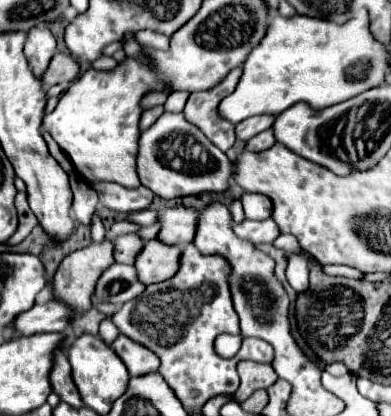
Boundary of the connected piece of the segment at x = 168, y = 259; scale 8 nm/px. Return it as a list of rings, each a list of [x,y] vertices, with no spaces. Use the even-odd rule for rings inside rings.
[[[158,240],[146,242],[144,250],[140,250],[134,262],[140,282],[148,286],[172,278],[178,270],[178,258],[180,258],[178,246],[166,246]]]

